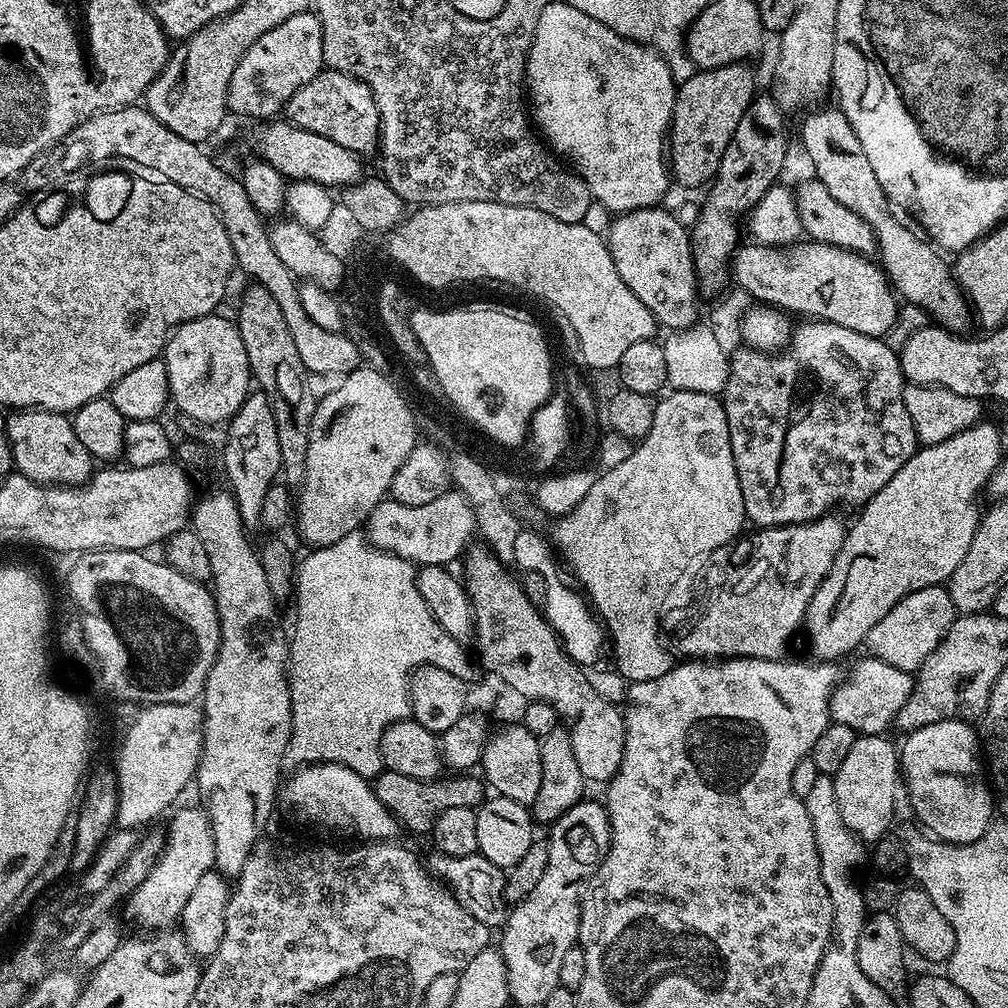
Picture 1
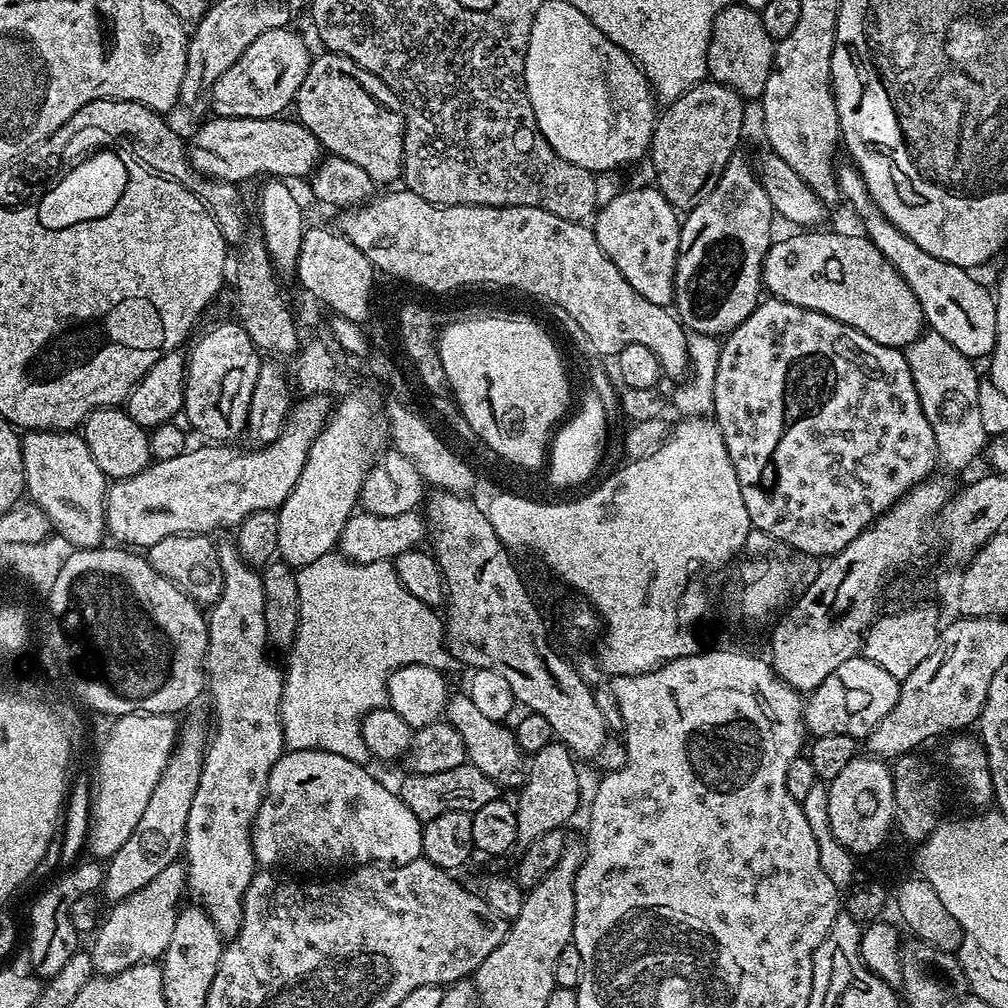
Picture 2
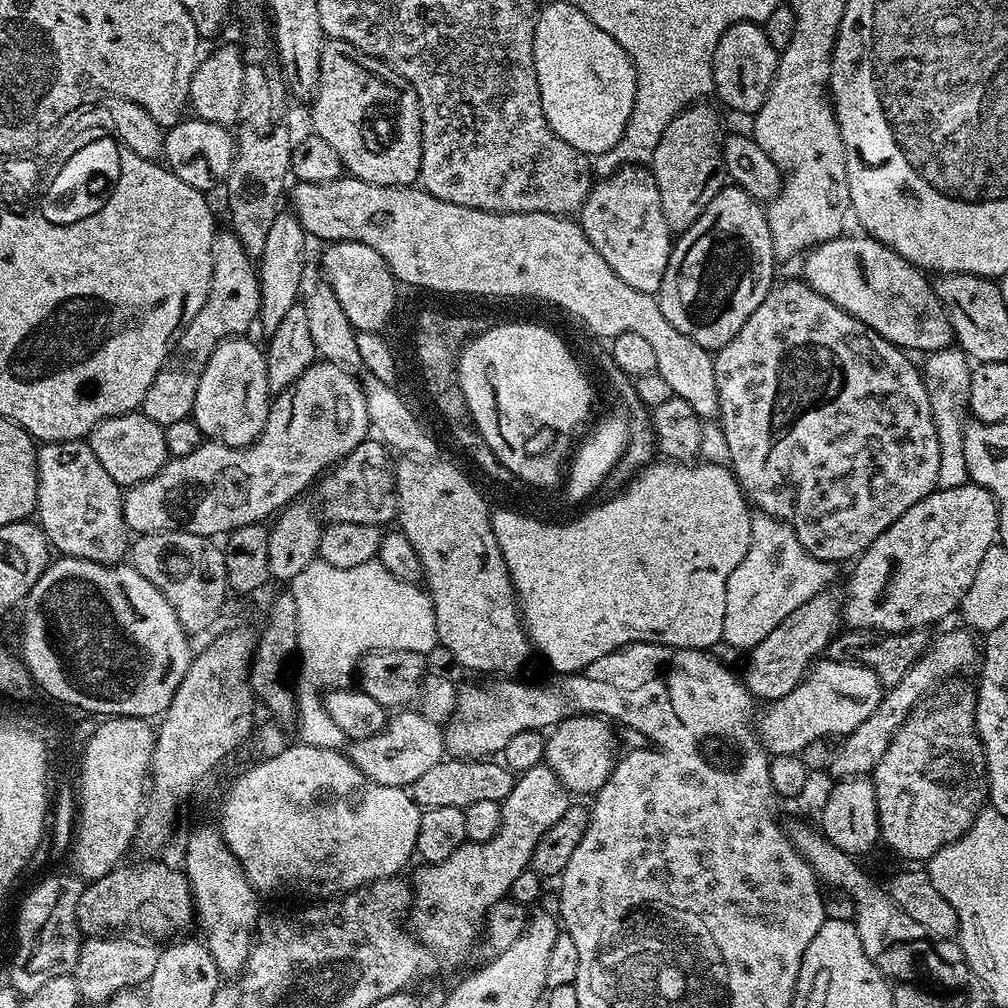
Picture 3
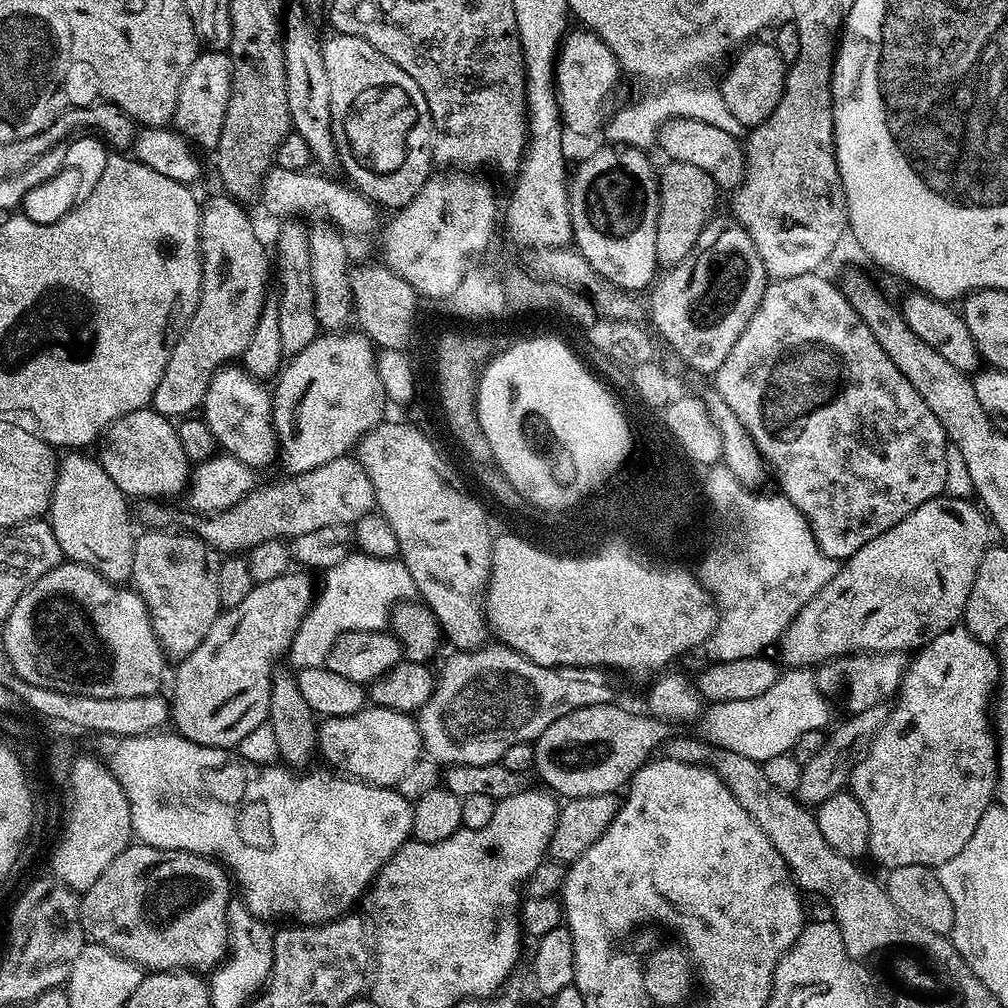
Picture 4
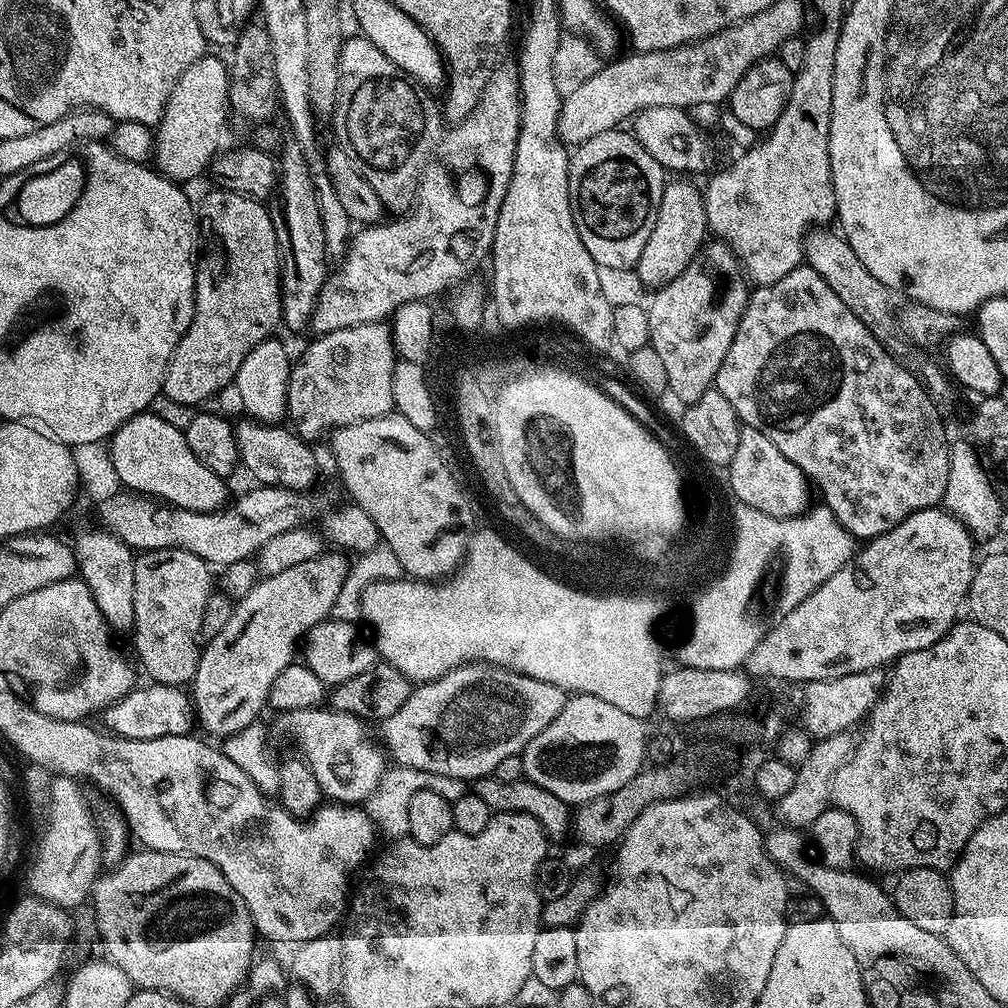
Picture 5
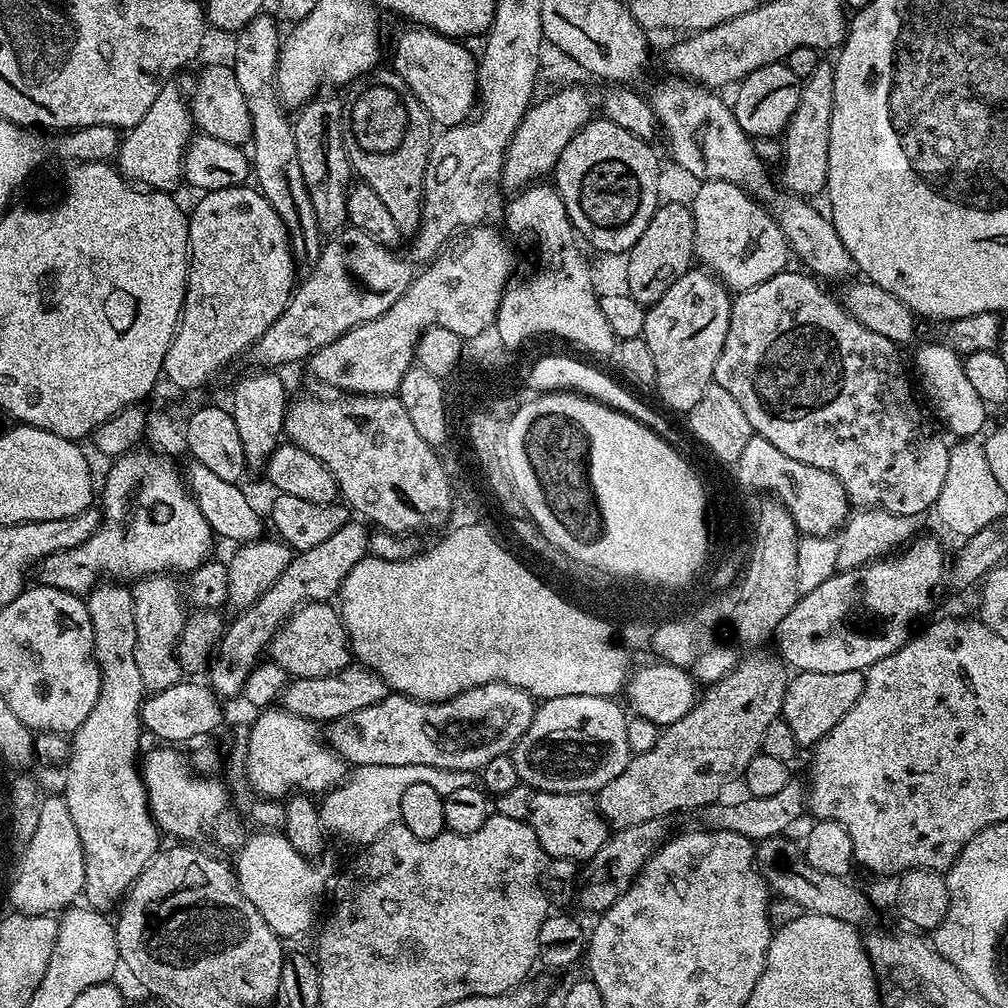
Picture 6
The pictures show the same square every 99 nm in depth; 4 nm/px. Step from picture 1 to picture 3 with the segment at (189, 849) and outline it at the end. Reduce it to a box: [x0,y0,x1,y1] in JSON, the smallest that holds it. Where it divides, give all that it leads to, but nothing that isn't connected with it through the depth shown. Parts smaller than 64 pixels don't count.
[74,934,160,1006]

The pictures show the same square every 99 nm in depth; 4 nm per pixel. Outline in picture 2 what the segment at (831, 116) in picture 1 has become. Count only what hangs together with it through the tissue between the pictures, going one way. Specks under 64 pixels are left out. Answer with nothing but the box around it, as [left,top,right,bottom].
[836,162,996,358]

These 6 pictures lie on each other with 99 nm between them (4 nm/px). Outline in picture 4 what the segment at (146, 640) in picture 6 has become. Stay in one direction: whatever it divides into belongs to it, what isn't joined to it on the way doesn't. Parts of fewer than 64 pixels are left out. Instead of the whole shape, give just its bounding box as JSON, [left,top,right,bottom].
[131,530,222,662]

